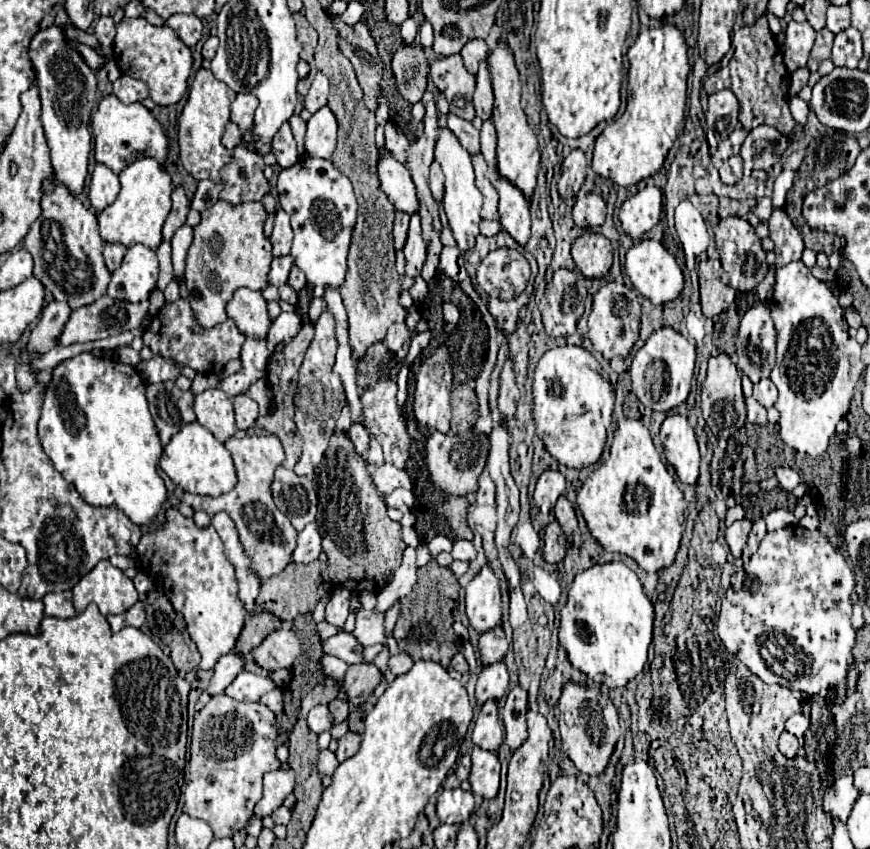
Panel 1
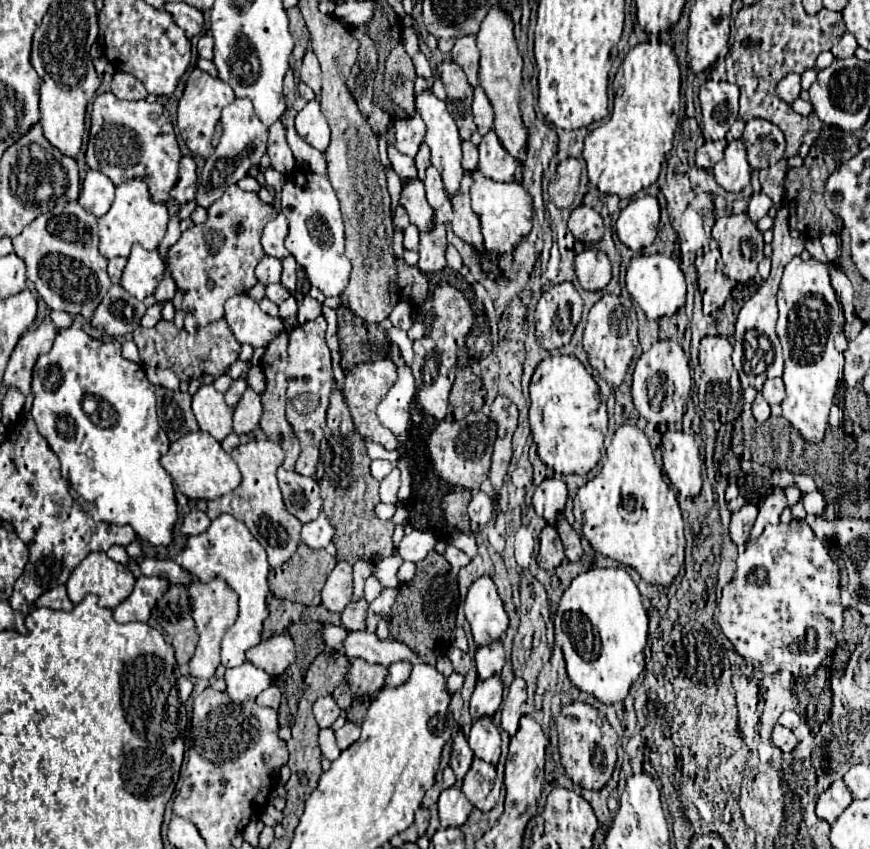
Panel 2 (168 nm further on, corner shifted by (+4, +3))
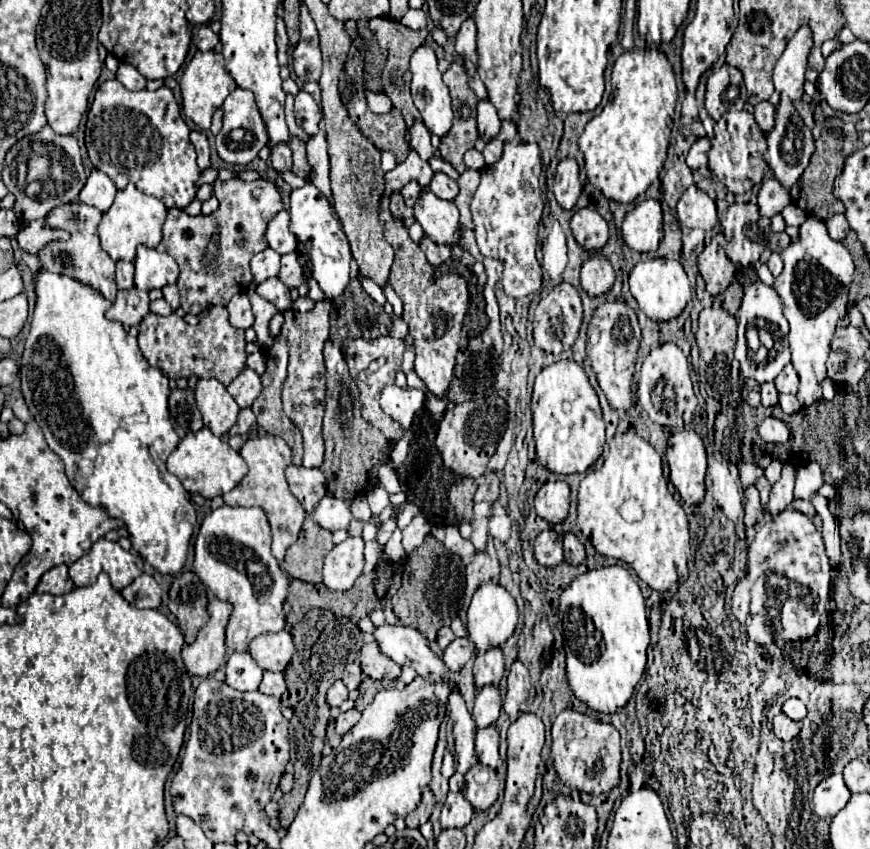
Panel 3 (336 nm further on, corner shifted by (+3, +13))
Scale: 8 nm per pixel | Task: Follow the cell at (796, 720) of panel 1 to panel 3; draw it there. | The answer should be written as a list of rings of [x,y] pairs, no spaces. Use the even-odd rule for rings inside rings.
[[[790,698],[782,706],[782,712],[794,721],[800,721],[807,715],[806,705],[798,698]]]

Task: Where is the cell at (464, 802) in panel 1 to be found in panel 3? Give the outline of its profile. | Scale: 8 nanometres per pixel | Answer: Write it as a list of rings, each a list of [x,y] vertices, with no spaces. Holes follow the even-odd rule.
[[[450,792],[444,806],[440,824],[442,828],[464,828],[472,820],[472,804],[462,796],[462,792]]]

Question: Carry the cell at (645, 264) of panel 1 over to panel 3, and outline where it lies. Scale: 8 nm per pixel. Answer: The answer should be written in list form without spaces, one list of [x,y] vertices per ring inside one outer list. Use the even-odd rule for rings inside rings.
[[[654,258],[646,262],[638,262],[630,274],[630,292],[636,298],[640,310],[654,322],[666,322],[686,308],[690,300],[690,282],[688,276],[678,260],[666,260],[666,258]]]

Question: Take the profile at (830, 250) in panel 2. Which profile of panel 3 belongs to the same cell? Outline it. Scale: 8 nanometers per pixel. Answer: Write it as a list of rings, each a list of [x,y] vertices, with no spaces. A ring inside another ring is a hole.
[[[834,214],[830,220],[826,220],[826,224],[828,224],[828,234],[834,240],[844,240],[846,234],[850,232],[850,226],[848,226],[848,220],[844,214]]]

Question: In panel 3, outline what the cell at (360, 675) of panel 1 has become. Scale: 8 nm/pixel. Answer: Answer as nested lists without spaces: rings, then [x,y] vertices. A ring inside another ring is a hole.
[[[368,642],[362,646],[360,664],[362,664],[362,672],[374,680],[382,680],[382,678],[394,680],[400,676],[400,666],[380,652],[378,642]]]

